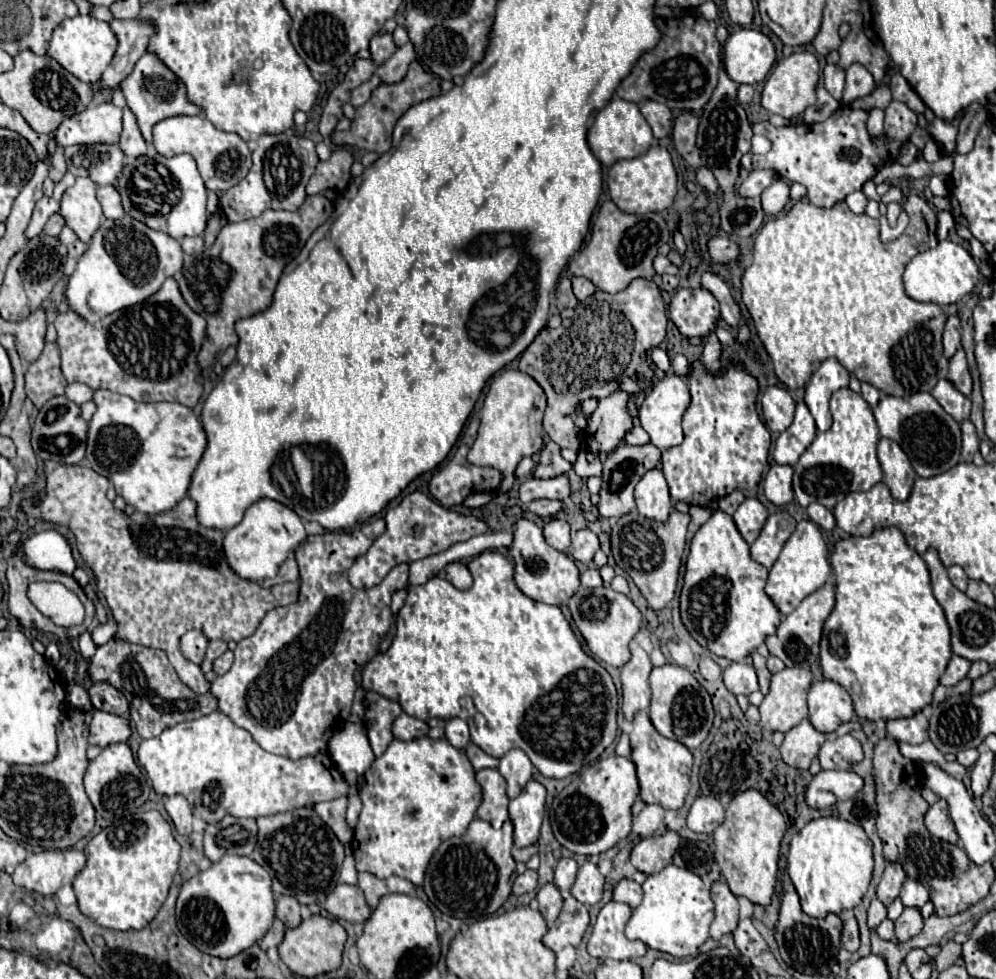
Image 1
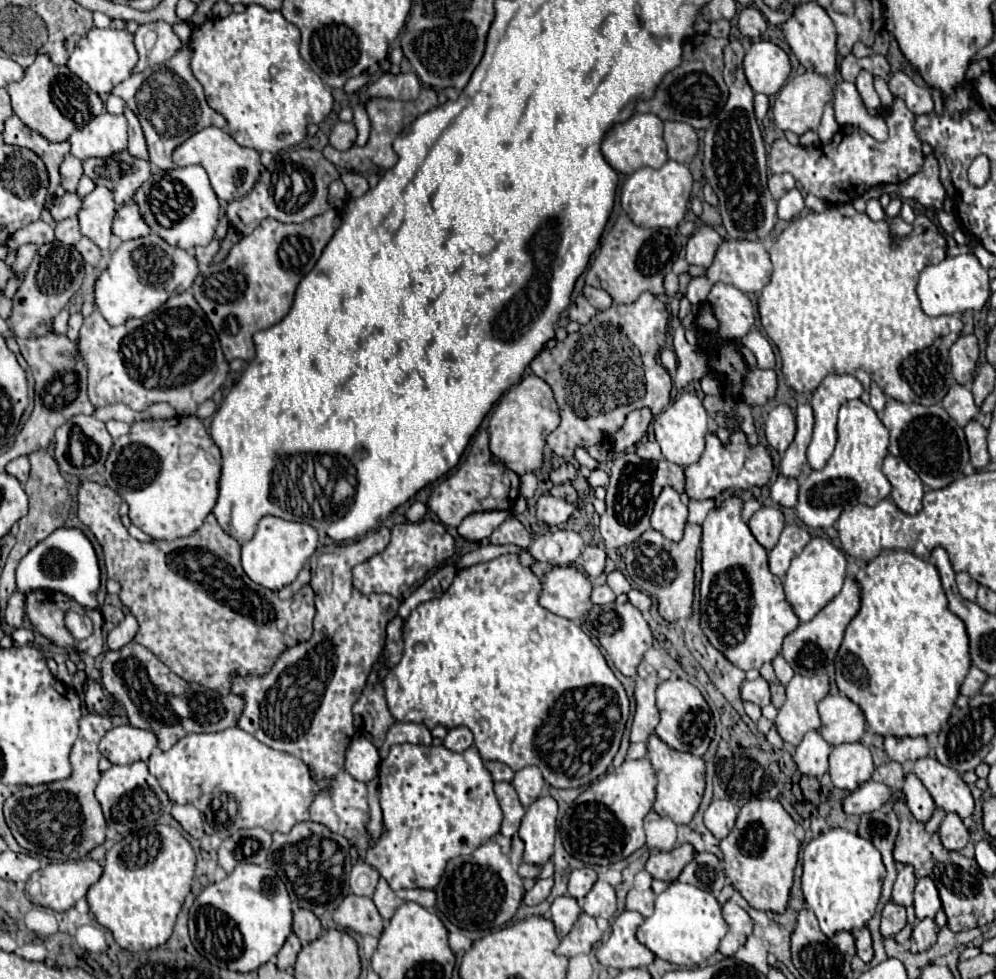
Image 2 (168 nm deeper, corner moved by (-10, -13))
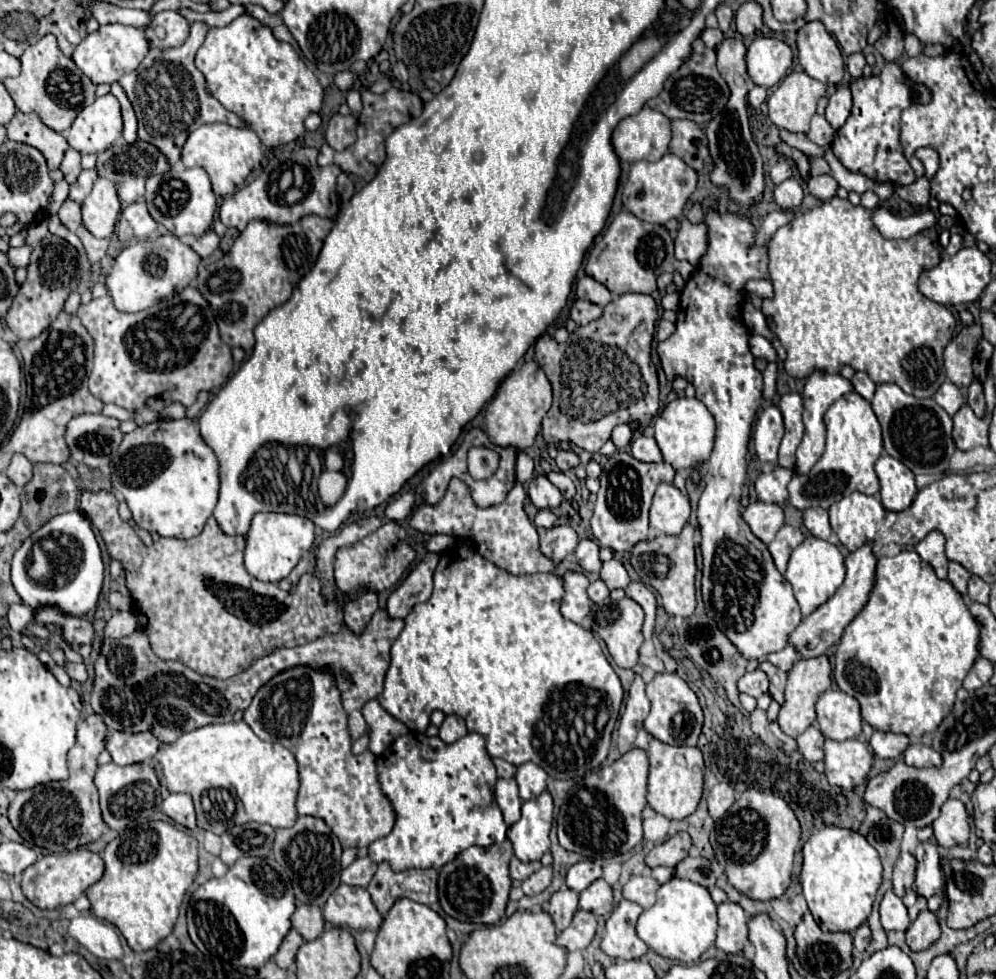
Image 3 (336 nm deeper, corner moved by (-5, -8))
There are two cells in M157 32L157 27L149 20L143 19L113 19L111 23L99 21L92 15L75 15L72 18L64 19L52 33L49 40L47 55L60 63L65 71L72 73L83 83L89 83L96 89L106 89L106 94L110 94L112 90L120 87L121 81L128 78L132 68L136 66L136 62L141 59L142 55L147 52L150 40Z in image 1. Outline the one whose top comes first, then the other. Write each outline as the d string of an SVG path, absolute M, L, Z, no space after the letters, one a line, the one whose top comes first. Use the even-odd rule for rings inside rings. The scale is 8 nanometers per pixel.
M75 15L72 18L64 19L52 33L49 40L47 55L60 63L65 71L72 73L83 83L89 83L96 87L99 83L102 73L106 71L111 63L117 49L117 37L112 31L110 23L99 21L92 15Z
M113 19L110 23L117 37L116 54L102 73L96 89L106 89L106 94L120 87L121 81L128 78L136 62L147 52L150 40L157 27L149 20Z

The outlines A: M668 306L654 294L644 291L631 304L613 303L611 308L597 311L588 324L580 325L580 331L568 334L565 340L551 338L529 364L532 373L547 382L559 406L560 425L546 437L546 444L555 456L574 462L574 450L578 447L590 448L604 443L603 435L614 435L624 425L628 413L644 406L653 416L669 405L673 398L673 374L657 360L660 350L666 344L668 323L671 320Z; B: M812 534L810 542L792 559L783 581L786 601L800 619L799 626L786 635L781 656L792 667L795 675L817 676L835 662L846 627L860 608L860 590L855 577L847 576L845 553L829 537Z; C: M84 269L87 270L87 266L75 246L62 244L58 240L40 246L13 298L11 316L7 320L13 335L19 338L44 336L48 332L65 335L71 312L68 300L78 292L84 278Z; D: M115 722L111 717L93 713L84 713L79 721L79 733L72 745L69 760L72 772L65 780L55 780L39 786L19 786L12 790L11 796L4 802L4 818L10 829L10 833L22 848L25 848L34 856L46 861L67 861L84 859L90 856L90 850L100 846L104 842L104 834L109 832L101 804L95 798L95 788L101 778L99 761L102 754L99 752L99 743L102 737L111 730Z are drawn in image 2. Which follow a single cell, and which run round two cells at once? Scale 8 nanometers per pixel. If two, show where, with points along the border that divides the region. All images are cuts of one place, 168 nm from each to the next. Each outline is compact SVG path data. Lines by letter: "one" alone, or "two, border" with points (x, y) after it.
A: one
B: two, border (847, 576), (836, 595), (809, 620), (800, 623)
C: two, border (67, 308), (63, 308), (52, 319), (51, 331)
D: one

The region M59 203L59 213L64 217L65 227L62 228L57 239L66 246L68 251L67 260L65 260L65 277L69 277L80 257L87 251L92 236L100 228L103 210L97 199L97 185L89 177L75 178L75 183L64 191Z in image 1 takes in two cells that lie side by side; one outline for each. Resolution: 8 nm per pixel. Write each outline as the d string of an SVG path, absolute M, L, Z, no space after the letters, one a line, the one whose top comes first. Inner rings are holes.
M89 177L75 178L75 183L64 191L59 203L59 213L64 217L65 226L73 229L84 243L89 244L103 221L96 183Z
M68 226L62 228L57 239L66 246L68 251L67 260L65 260L65 277L69 277L80 257L87 251L89 244L84 243L78 235L76 235L76 232Z

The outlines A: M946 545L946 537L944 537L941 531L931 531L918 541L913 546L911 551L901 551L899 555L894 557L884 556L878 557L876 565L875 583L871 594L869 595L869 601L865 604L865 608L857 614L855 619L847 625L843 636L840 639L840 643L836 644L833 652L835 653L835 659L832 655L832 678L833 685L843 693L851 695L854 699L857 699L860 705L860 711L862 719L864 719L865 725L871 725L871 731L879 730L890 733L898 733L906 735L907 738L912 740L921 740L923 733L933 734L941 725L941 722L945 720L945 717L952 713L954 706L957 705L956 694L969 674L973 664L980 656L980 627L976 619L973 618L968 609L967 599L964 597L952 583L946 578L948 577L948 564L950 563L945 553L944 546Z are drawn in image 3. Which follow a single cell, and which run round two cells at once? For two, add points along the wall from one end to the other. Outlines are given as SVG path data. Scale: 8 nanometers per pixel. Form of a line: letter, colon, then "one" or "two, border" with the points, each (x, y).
A: two, border (913, 550), (940, 578), (945, 578)

